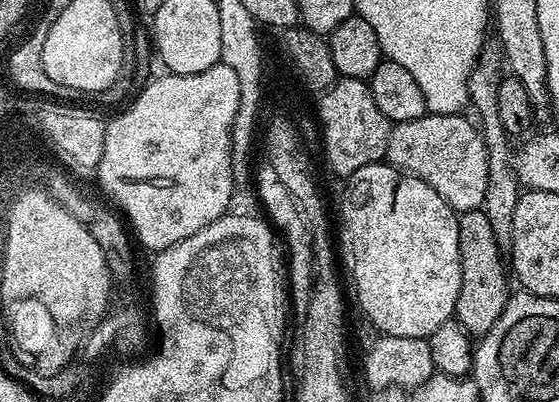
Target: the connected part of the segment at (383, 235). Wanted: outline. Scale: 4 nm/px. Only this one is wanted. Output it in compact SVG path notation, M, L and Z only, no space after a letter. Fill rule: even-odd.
M385 161L370 162L356 173L345 179L346 191L342 194L342 231L338 238L342 241L340 258L346 261L346 270L354 281L354 294L358 297L357 309L366 315L382 336L412 336L413 338L429 339L443 324L454 318L456 296L460 296L460 256L458 255L458 214L444 199L434 191L424 180L403 174Z

